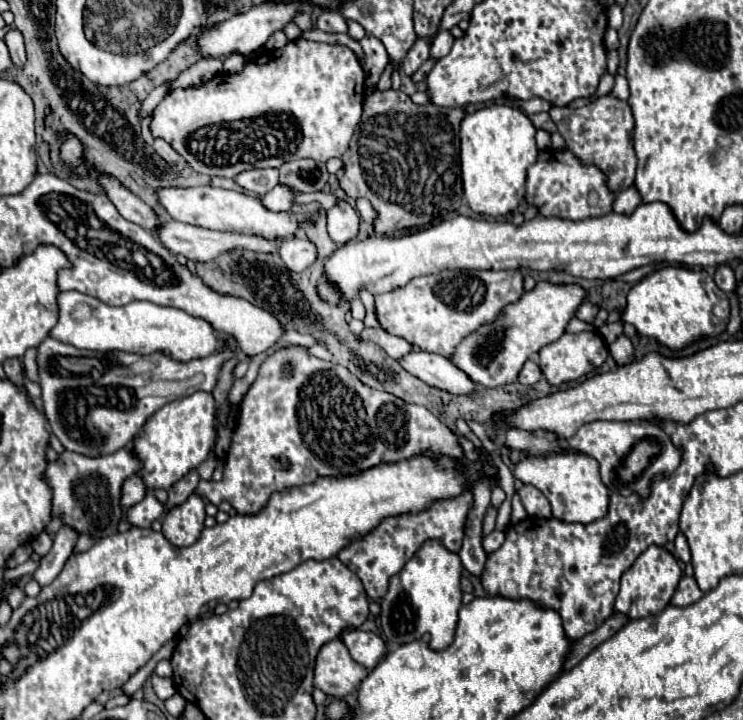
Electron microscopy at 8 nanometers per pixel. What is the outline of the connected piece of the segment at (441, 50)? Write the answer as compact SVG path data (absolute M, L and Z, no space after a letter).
M449 29L441 31L441 33L435 37L435 41L431 43L431 57L433 57L433 59L441 59L441 57L445 57L445 55L451 51L453 41L455 41L455 37L451 35Z

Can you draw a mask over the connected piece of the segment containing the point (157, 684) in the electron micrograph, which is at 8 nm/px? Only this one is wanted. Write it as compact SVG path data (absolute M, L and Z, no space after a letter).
M155 673L151 675L151 683L153 683L153 689L157 693L159 699L169 699L175 695L175 687L173 687L173 681L169 677L157 677Z

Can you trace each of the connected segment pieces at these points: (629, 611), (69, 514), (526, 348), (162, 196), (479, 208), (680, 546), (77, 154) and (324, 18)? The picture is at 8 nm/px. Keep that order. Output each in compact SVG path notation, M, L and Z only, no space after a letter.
M651 545L643 555L637 557L637 561L631 565L631 569L627 569L623 573L621 591L615 601L615 611L625 615L627 619L651 617L653 613L659 613L661 609L665 609L671 603L679 579L681 579L681 567L677 565L675 557L667 549Z
M129 447L101 457L85 457L81 453L65 449L55 461L47 461L47 467L43 471L43 481L53 493L51 515L59 517L63 525L71 527L77 535L89 535L93 541L101 541L101 537L117 533L117 527L123 519L121 485L127 477L139 471L141 459Z
M537 283L533 291L527 291L517 303L507 305L501 311L501 317L491 323L479 327L475 333L465 337L457 351L453 353L451 361L465 371L477 385L483 387L499 387L517 381L517 375L523 363L535 355L543 345L557 341L575 315L577 307L585 297L585 289L579 285L551 285L551 283Z
M159 187L155 189L159 205L167 211L167 217L187 225L197 225L215 231L237 231L245 235L261 235L265 239L291 237L299 229L299 221L293 213L271 213L261 201L249 193L227 191L215 187Z
M491 105L461 121L461 179L469 209L487 217L505 217L525 195L527 167L537 159L535 127L527 115L507 105Z
M679 533L677 539L675 539L675 555L677 555L677 559L683 561L683 563L689 563L689 561L691 561L689 545L687 545L687 539L685 539L683 533Z
M65 135L65 143L61 145L61 159L69 165L75 165L77 173L87 173L89 169L85 167L83 159L81 159L81 153L83 153L81 143L73 135Z
M325 9L321 13L321 17L317 19L317 27L325 33L347 33L349 31L347 19L339 11L331 11L331 9Z

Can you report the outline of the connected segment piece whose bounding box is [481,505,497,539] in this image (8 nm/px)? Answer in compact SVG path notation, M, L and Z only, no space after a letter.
M490 505L483 522L484 525L482 529L483 533L481 536L482 539L495 529L496 517L497 517L497 509L493 508Z

